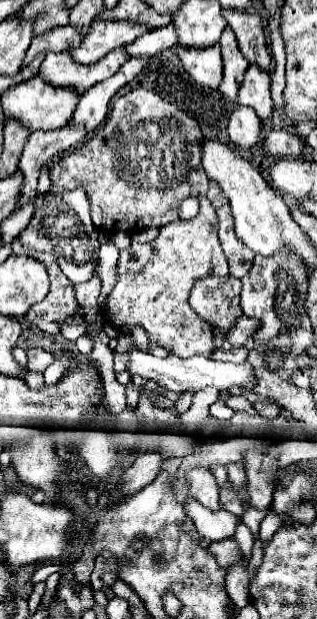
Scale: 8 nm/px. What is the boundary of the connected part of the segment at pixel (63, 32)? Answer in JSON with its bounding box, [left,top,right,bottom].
[24,25,82,65]

